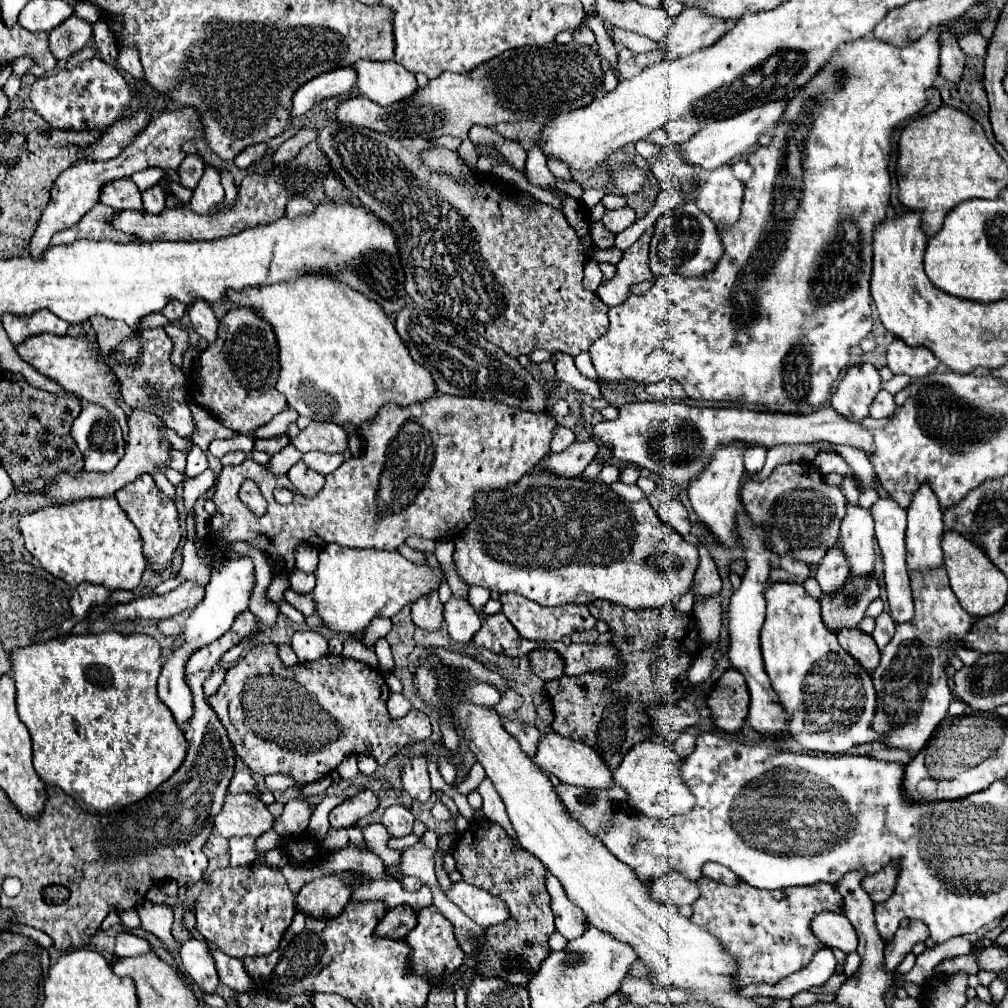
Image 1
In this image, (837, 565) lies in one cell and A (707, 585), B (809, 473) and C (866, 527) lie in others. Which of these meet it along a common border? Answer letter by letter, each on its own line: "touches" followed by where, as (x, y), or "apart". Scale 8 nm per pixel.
A: apart
B: touches (825, 554)
C: touches (846, 559)

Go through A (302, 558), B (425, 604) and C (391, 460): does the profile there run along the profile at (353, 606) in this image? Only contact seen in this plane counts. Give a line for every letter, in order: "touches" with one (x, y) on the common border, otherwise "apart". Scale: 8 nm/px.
A: touches (318, 559)
B: touches (423, 596)
C: touches (358, 547)

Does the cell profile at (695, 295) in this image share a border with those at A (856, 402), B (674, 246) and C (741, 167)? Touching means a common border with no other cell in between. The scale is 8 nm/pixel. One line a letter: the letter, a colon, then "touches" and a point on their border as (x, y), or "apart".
A: touches (838, 382)
B: touches (706, 273)
C: touches (751, 167)

